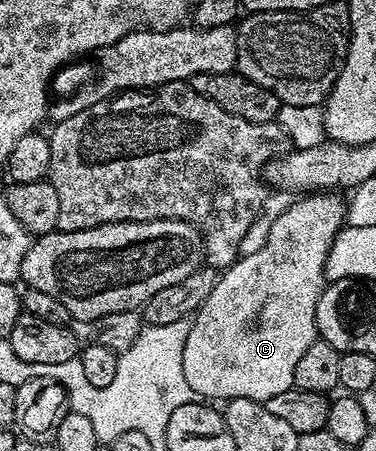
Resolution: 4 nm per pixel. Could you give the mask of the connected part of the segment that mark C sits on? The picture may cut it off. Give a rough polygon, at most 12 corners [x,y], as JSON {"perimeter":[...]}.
{"perimeter":[[339,194],[271,220],[191,316],[204,401],[264,404],[318,338]]}

